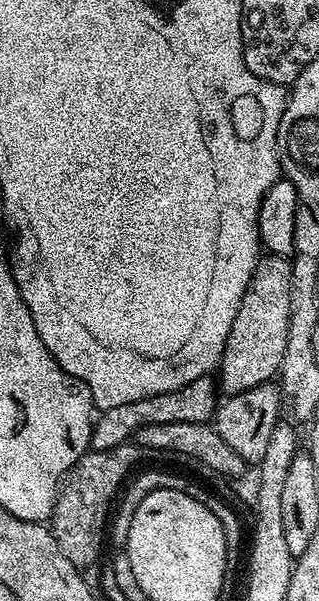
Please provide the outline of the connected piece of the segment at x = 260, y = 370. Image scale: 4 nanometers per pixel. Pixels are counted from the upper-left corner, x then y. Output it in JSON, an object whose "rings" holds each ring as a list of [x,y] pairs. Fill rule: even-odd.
{"rings":[[[265,254],[256,262],[248,292],[242,297],[234,325],[230,325],[230,337],[226,337],[220,358],[218,387],[225,396],[237,395],[277,378],[286,353],[286,329],[290,329],[291,276],[292,265],[285,256]]]}

